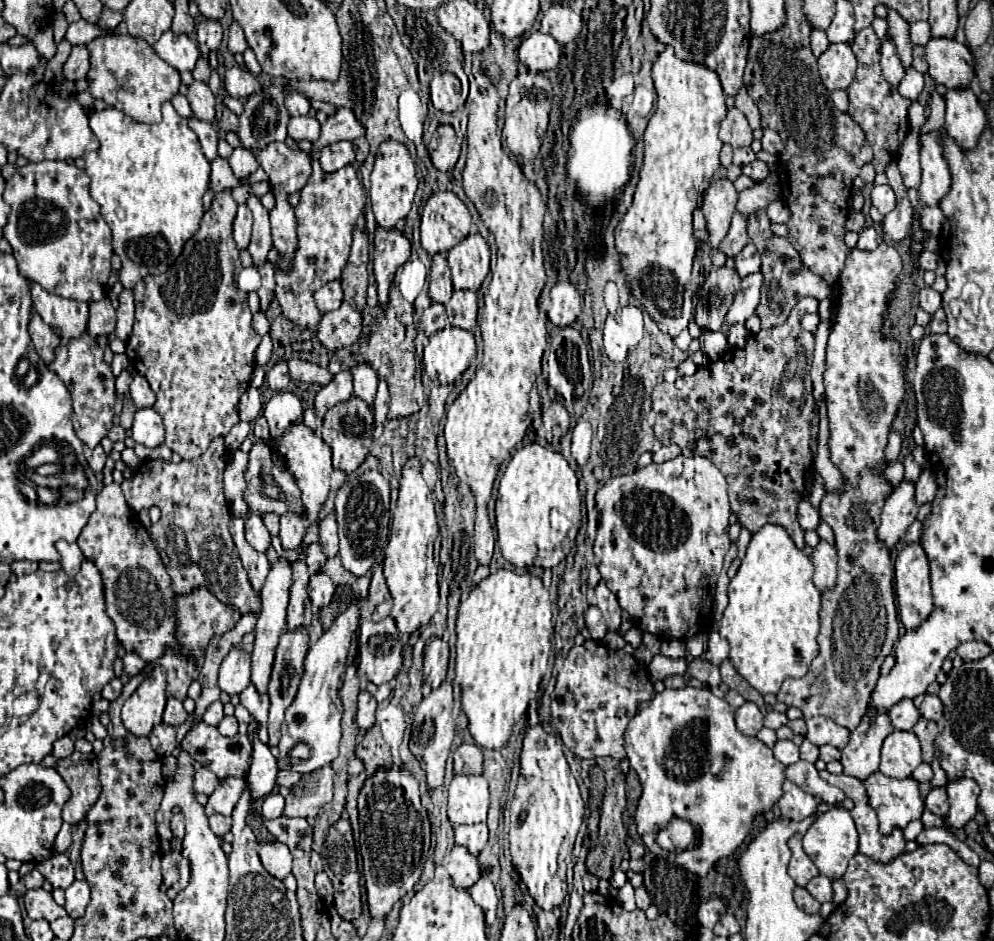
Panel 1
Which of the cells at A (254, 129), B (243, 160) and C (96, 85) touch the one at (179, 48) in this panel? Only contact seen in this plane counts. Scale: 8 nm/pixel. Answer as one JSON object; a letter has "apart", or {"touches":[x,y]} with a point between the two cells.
{"A":"apart","B":"apart","C":{"touches":[163,59]}}

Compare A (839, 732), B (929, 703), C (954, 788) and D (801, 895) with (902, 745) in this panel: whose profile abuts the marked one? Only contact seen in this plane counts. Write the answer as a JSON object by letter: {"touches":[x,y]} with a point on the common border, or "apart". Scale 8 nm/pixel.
{"A":"apart","B":"apart","C":"apart","D":"apart"}

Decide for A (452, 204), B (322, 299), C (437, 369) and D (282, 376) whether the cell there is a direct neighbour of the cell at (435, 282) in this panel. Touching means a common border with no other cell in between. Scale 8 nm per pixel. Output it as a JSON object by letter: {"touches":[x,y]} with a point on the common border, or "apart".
{"A":{"touches":[439,253]},"B":"apart","C":"apart","D":"apart"}

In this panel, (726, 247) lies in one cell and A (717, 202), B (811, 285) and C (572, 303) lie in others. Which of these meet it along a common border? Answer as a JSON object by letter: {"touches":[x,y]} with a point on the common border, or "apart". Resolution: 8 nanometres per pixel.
{"A":{"touches":[727,231]},"B":{"touches":[746,229]},"C":"apart"}

